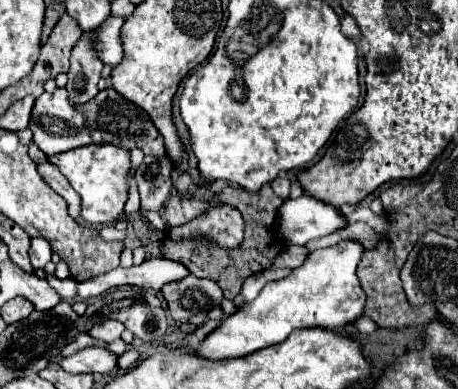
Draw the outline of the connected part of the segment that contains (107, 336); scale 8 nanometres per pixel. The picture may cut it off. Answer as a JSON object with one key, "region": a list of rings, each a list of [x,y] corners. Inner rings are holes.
{"region":[[[106,320],[106,322],[96,324],[92,330],[88,330],[88,334],[102,340],[102,342],[114,342],[114,340],[120,338],[120,334],[124,330],[126,330],[124,324],[120,324],[118,320]]]}

